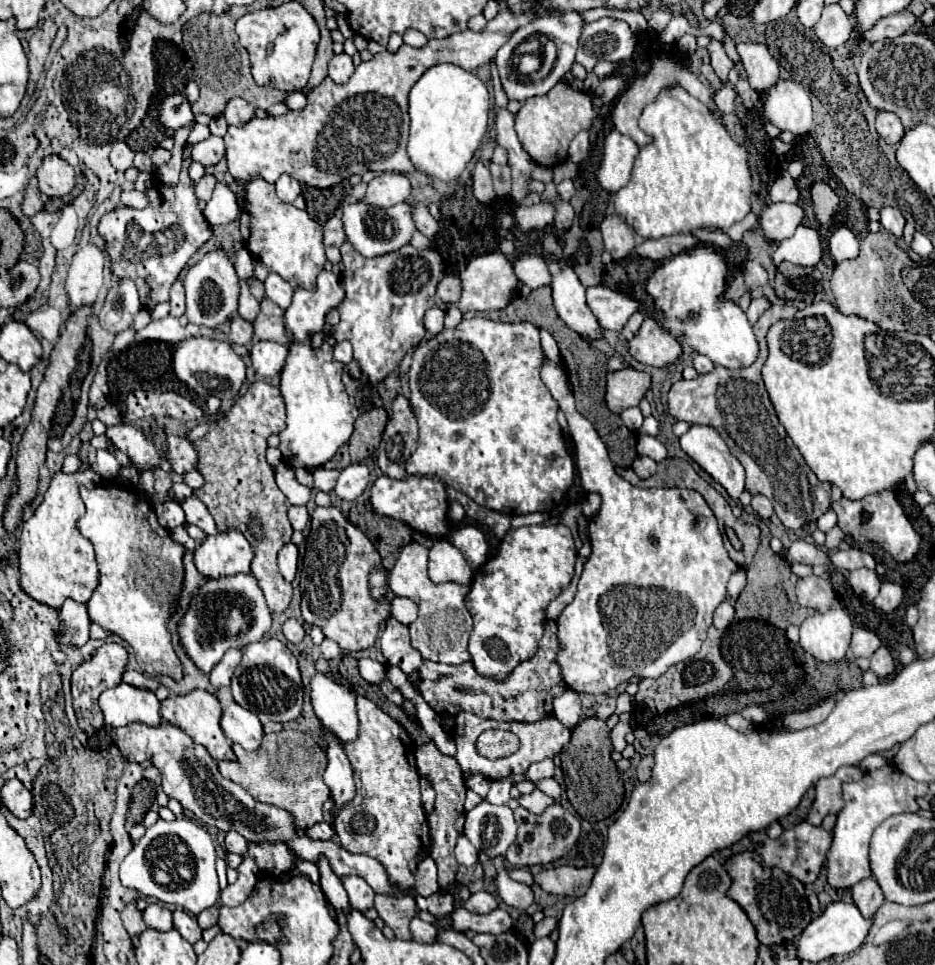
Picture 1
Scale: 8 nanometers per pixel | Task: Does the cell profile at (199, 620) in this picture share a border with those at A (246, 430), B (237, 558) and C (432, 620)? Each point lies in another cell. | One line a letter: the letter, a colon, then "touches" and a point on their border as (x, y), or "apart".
A: touches (262, 592)
B: touches (225, 575)
C: apart

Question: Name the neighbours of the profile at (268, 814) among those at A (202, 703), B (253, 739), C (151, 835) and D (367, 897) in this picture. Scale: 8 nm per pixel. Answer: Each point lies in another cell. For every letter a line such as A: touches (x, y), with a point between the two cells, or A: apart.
A: touches (192, 739)
B: apart
C: touches (197, 820)
D: touches (362, 878)

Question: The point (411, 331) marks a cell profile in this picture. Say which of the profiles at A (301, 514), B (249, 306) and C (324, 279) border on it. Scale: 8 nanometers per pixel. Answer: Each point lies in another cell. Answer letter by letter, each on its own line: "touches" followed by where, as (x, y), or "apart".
A: apart
B: apart
C: touches (343, 290)

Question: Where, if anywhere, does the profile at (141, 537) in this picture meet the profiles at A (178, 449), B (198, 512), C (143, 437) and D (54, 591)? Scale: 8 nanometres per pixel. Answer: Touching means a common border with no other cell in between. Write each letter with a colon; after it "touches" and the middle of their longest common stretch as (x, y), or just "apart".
A: apart
B: apart
C: touches (141, 494)
D: touches (85, 536)

